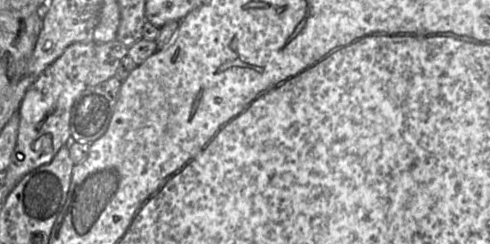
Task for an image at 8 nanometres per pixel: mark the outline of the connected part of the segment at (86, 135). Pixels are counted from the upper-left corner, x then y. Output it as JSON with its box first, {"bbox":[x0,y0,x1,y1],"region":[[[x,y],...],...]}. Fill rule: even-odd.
{"bbox":[70,77,122,143],"region":[[[112,77],[94,87],[87,87],[74,103],[70,118],[70,141],[80,143],[93,143],[98,140],[108,129],[110,120],[115,110],[122,82]]]}

